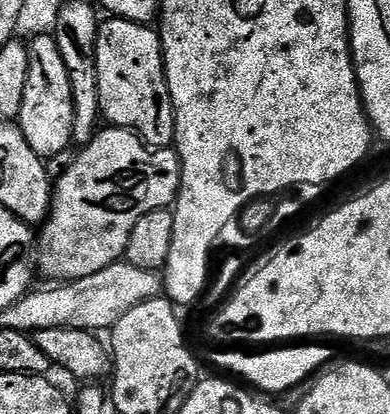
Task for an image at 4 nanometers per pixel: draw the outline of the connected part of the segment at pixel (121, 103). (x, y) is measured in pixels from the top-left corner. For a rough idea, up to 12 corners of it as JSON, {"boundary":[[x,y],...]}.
{"boundary":[[107,19],[99,111],[152,149],[175,140],[158,32]]}

